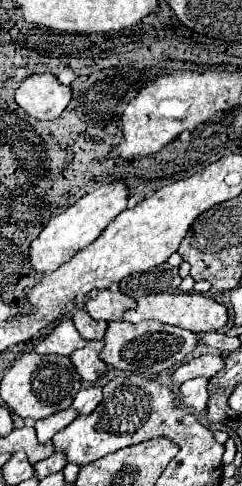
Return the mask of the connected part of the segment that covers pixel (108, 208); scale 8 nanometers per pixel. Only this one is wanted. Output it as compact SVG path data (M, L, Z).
M113 181L113 183L107 183L107 185L87 193L75 205L65 209L63 213L51 217L49 223L45 225L45 229L39 233L39 237L33 239L31 245L29 245L29 259L31 259L33 271L37 275L53 273L67 259L71 259L77 251L91 245L105 231L105 227L121 211L127 209L127 193L129 193L129 189L127 189L127 185L123 181Z

